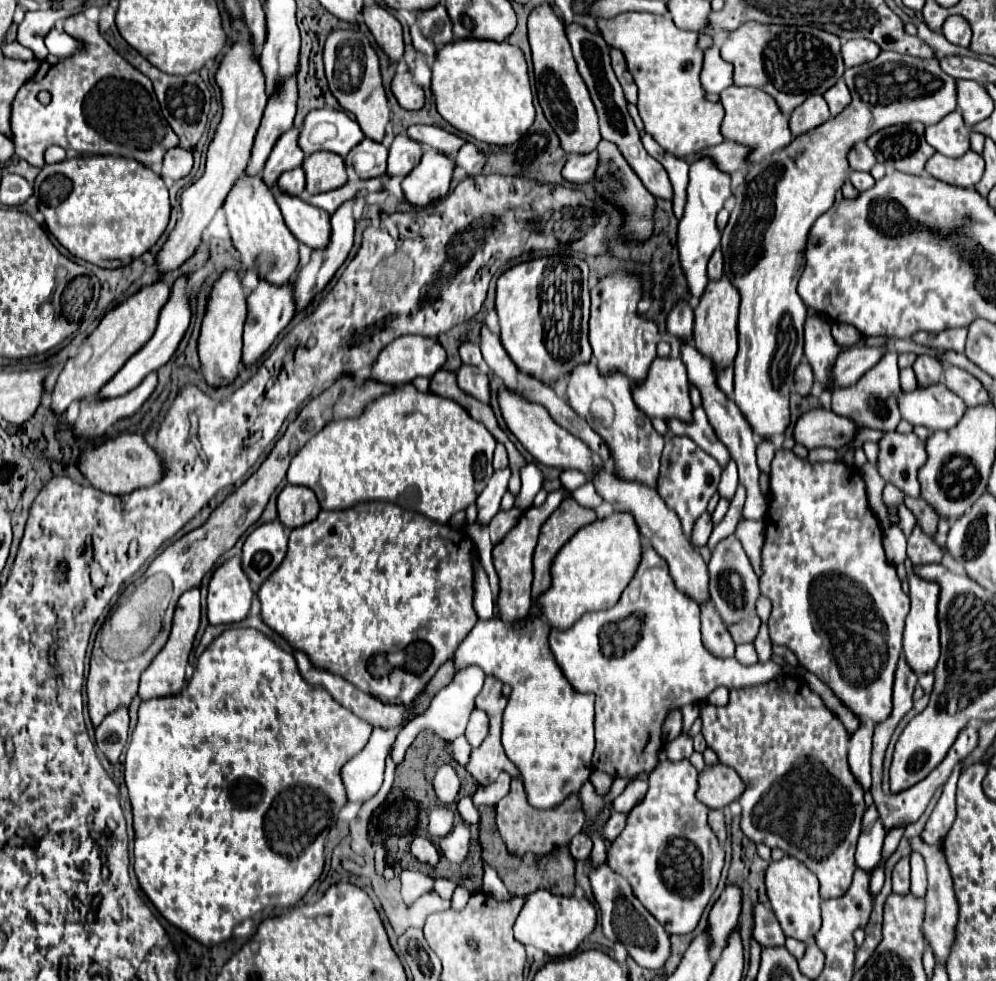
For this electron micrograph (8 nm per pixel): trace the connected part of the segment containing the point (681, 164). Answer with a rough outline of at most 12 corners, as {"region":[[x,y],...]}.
{"region":[[643,139],[651,157],[669,173],[673,211],[683,215],[687,171],[685,159],[665,153],[653,139]]}

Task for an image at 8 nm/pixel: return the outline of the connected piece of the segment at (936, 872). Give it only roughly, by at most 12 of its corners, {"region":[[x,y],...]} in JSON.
{"region":[[911,838],[925,857],[923,937],[937,961],[949,959],[957,897],[941,845]]}

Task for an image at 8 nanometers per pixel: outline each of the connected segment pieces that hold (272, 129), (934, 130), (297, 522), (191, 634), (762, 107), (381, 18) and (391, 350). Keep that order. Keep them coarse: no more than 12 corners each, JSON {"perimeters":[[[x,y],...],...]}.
{"perimeters":[[[297,83],[269,99],[245,175],[259,175],[275,141],[293,125]],[[959,109],[925,127],[925,139],[947,157],[969,151],[969,127]],[[285,485],[279,521],[287,529],[307,525],[321,511],[309,487]],[[199,589],[179,597],[169,641],[139,697],[177,695],[199,629]],[[757,87],[721,93],[721,135],[749,163],[791,143],[777,103]],[[377,3],[363,21],[389,61],[403,59],[401,23]],[[399,337],[379,353],[371,377],[405,385],[443,369],[437,339]]]}

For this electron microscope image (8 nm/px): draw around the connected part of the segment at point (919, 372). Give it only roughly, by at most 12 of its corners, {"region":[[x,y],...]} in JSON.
{"region":[[929,355],[913,363],[917,387],[935,385],[943,365]]}

